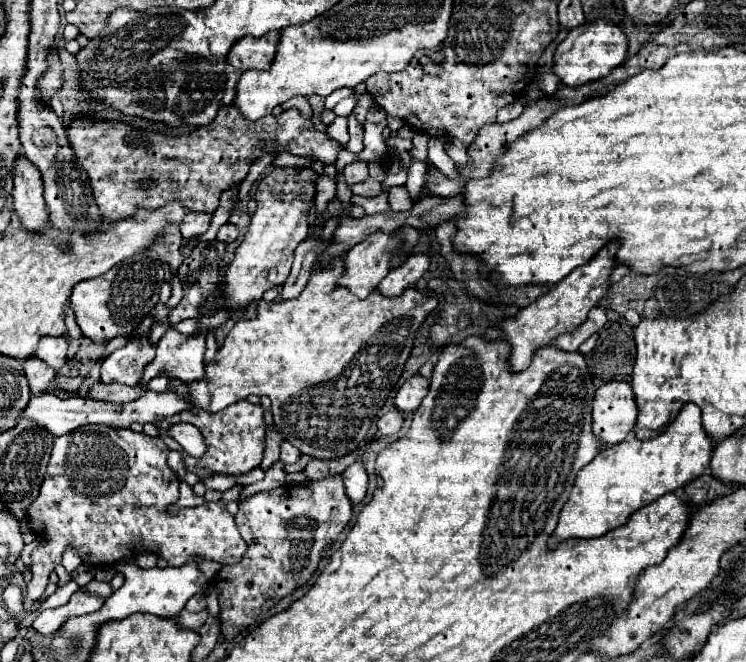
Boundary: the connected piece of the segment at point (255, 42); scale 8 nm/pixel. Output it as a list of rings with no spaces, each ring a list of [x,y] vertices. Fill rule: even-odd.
[[[269,32],[263,38],[247,36],[231,48],[227,62],[239,70],[267,70],[275,58],[277,44],[279,32]]]

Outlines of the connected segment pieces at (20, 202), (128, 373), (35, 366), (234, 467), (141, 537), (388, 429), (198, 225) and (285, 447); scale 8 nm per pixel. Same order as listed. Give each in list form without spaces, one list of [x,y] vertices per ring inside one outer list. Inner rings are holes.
[[[19,158],[15,162],[13,184],[13,208],[23,228],[27,232],[43,232],[49,226],[49,212],[43,200],[43,182],[39,170],[27,158]]]
[[[133,338],[123,346],[121,350],[115,350],[109,354],[101,364],[101,382],[119,382],[127,386],[135,386],[145,366],[153,360],[155,346],[149,342],[149,338]]]
[[[35,356],[31,360],[25,360],[23,368],[25,368],[25,376],[29,380],[31,394],[39,396],[39,394],[45,394],[51,390],[51,382],[57,374],[53,368],[47,368],[47,364],[39,362]]]
[[[241,400],[237,404],[231,404],[225,409],[211,413],[197,410],[197,408],[189,408],[185,412],[179,412],[175,416],[163,418],[159,420],[157,428],[161,430],[161,436],[167,436],[167,430],[173,424],[179,422],[187,422],[193,424],[201,430],[205,444],[207,444],[207,452],[201,458],[193,458],[187,452],[181,452],[183,460],[185,460],[185,468],[193,474],[197,474],[199,480],[209,478],[211,474],[231,474],[231,476],[241,476],[247,474],[249,470],[257,468],[261,464],[263,458],[263,450],[265,450],[265,422],[263,422],[263,406],[259,404],[251,404],[247,400]]]
[[[93,424],[93,426],[87,426],[87,428],[79,428],[75,432],[69,432],[67,436],[55,438],[55,446],[53,446],[53,452],[51,452],[51,458],[49,458],[49,464],[47,464],[47,474],[45,474],[45,480],[43,480],[43,488],[41,488],[39,500],[35,500],[35,504],[31,504],[31,508],[27,510],[29,526],[41,538],[41,544],[31,552],[31,560],[33,560],[31,572],[33,572],[33,578],[27,584],[27,594],[25,594],[27,598],[31,598],[31,600],[39,600],[41,598],[41,594],[47,588],[49,574],[61,562],[61,556],[63,556],[63,552],[67,548],[73,548],[81,556],[81,560],[85,564],[89,564],[89,566],[105,566],[105,564],[115,564],[119,560],[133,560],[135,556],[145,554],[145,552],[151,552],[151,554],[157,554],[157,556],[165,558],[169,566],[183,566],[189,560],[193,560],[195,556],[201,556],[201,558],[207,558],[207,560],[215,560],[219,564],[237,564],[243,558],[243,554],[247,552],[247,542],[239,534],[239,530],[235,526],[235,518],[229,514],[229,510],[225,508],[223,502],[209,502],[209,504],[201,504],[201,506],[195,506],[195,508],[179,508],[175,514],[169,512],[169,506],[177,504],[177,500],[179,500],[179,478],[167,466],[167,452],[169,452],[169,448],[165,446],[165,442],[161,438],[151,438],[151,436],[147,436],[143,432],[131,432],[129,428],[127,430],[115,430],[115,428],[109,428],[109,426]]]
[[[395,408],[389,410],[385,416],[381,416],[381,418],[377,420],[377,428],[379,428],[379,432],[381,432],[383,436],[397,434],[397,432],[401,430],[401,424],[403,424],[403,414],[401,414],[401,412],[395,412]]]
[[[189,212],[189,216],[185,216],[185,220],[181,222],[181,224],[183,224],[183,226],[181,226],[183,238],[199,238],[201,234],[207,232],[209,222],[211,222],[211,216]]]
[[[289,442],[281,444],[281,462],[295,464],[299,458],[301,458],[301,452],[297,448],[293,448],[293,444],[289,444]]]

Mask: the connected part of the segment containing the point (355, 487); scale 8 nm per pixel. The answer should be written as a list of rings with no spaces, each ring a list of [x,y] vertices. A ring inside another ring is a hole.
[[[355,462],[343,472],[343,486],[345,486],[347,498],[353,504],[359,504],[365,498],[367,484],[369,484],[369,478],[367,478],[363,462]]]

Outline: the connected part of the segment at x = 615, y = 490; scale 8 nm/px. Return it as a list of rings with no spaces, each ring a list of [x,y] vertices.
[[[685,404],[675,422],[669,424],[657,438],[629,438],[623,444],[603,448],[577,474],[571,496],[563,506],[559,524],[549,540],[549,548],[553,550],[567,538],[597,538],[611,528],[623,526],[639,508],[669,492],[681,490],[687,482],[701,476],[701,472],[709,466],[711,452],[713,442],[703,430],[701,410],[695,404]]]

